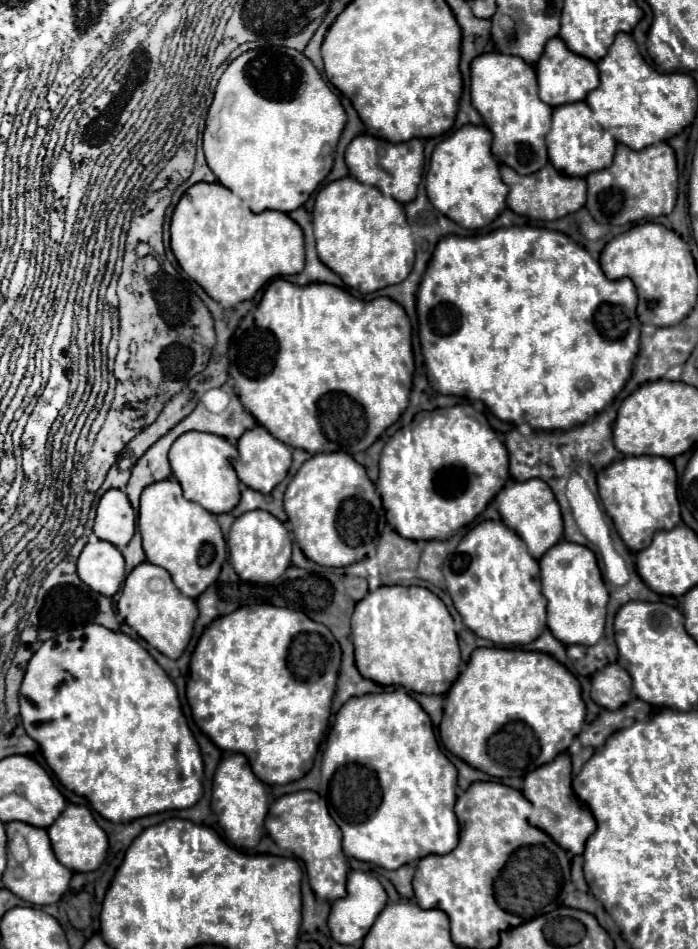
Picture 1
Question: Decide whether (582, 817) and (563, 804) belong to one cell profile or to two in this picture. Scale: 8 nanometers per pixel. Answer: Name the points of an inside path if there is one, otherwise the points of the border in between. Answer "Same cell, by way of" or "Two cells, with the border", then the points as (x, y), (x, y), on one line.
Same cell, by way of (583, 816)

